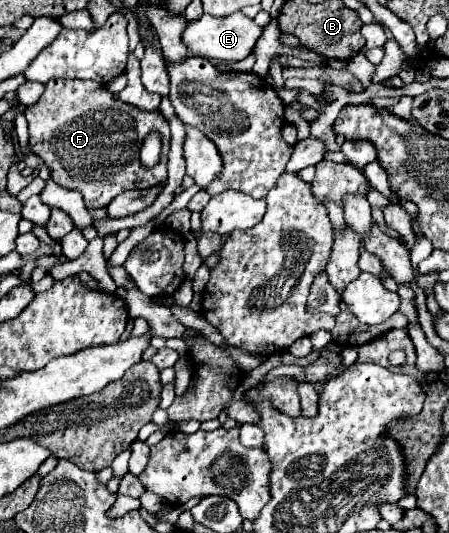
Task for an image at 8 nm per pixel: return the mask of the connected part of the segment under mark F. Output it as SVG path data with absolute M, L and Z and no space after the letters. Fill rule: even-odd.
M51 79L41 99L25 109L25 119L29 121L33 151L51 169L51 179L61 187L79 191L87 209L107 207L127 189L147 189L167 181L169 121L159 109L139 111L139 107L119 101L101 83ZM149 131L159 131L163 137L161 165L155 169L143 169L139 163L139 149Z

